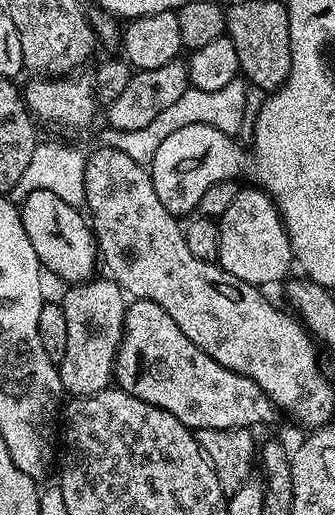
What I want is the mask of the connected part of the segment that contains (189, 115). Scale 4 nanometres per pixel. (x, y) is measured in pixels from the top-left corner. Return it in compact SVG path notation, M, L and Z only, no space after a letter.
M239 76L227 84L227 88L219 88L219 92L203 92L202 90L189 89L175 100L175 104L170 104L151 124L146 124L144 128L135 128L135 132L123 132L122 130L106 129L104 145L113 146L119 152L125 152L131 156L131 160L142 164L152 163L155 152L159 152L159 144L171 136L171 132L179 132L179 128L187 128L191 124L203 124L215 128L219 132L230 136L237 136L241 130L241 125L245 122L245 105L249 102L250 87L244 77Z

